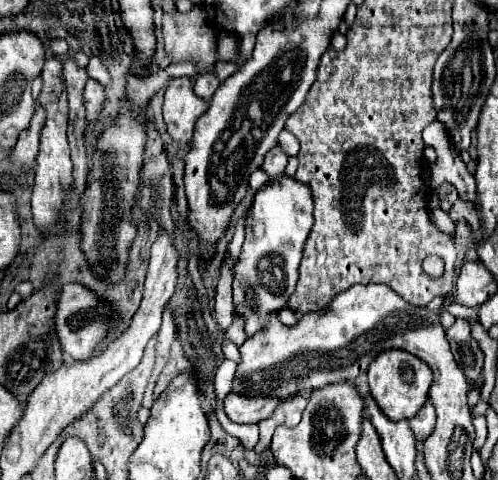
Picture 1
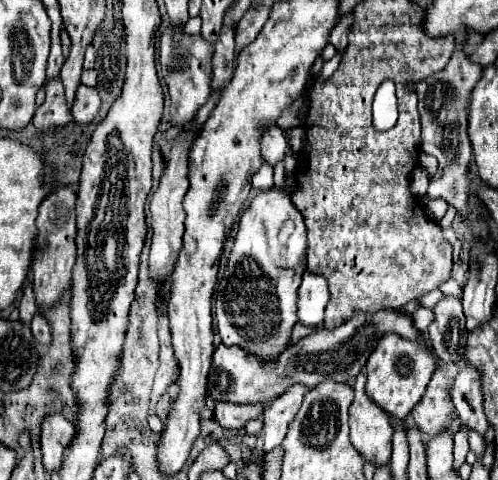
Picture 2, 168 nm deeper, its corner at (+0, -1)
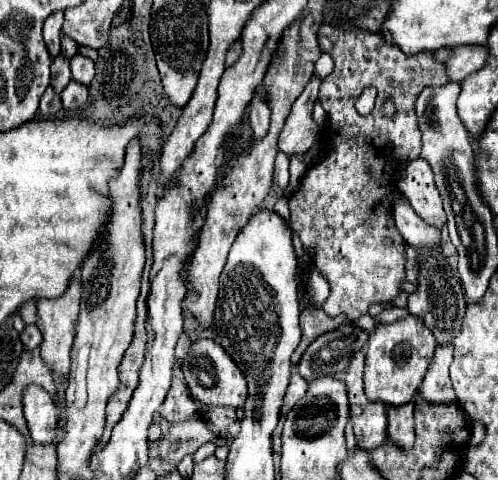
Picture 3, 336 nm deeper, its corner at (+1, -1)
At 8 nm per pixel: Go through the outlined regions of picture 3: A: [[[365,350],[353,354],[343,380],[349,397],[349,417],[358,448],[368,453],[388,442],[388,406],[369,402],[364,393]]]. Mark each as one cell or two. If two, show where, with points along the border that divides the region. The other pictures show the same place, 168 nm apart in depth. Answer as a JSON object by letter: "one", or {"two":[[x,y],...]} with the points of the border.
{"A":"one"}

